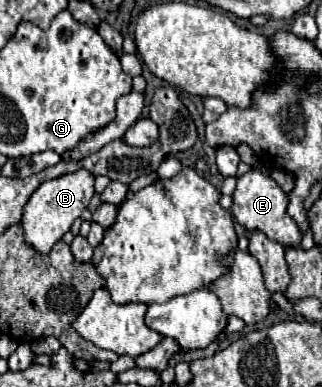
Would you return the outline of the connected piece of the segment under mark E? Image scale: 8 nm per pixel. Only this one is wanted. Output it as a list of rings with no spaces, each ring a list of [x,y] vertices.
[[[250,170],[244,176],[238,178],[236,190],[232,194],[232,216],[248,230],[260,230],[264,232],[270,240],[282,244],[284,248],[290,246],[300,246],[302,242],[302,232],[296,224],[294,218],[288,216],[286,208],[288,208],[288,194],[270,178],[264,176],[258,170]]]

